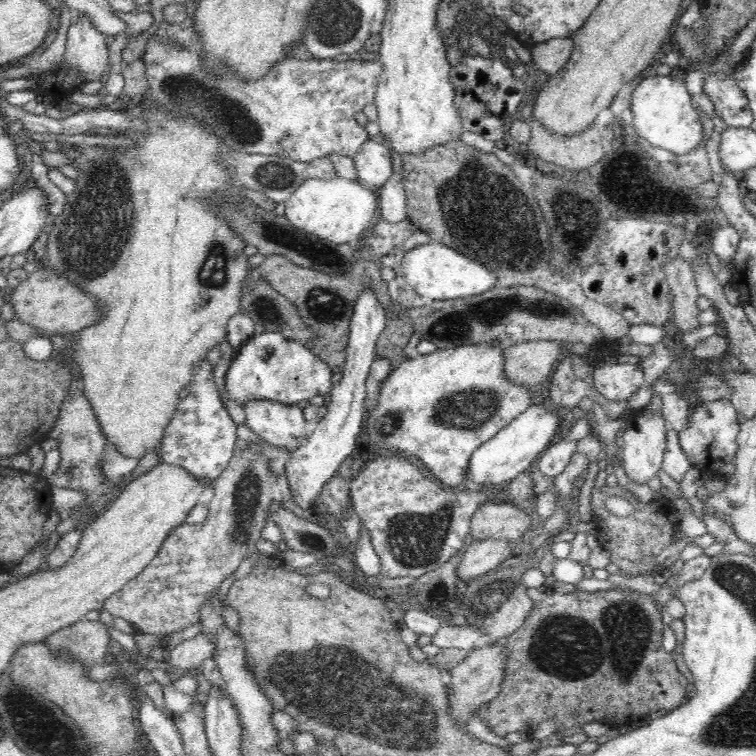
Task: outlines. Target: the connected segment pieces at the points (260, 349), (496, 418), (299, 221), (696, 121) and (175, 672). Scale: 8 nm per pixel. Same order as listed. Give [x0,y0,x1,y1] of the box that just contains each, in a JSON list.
[[225,332,333,407],[366,342,534,489],[284,175,379,244],[629,75,702,155],[166,631,216,684]]

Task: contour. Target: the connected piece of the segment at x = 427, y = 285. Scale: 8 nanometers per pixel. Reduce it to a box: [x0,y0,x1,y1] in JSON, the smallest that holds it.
[402,242,497,300]

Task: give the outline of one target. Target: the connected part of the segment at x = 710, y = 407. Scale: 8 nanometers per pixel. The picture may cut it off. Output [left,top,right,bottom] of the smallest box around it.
[678,399,741,480]

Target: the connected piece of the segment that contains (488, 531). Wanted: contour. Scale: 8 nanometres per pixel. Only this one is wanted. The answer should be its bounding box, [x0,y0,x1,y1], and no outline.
[468,502,532,541]

